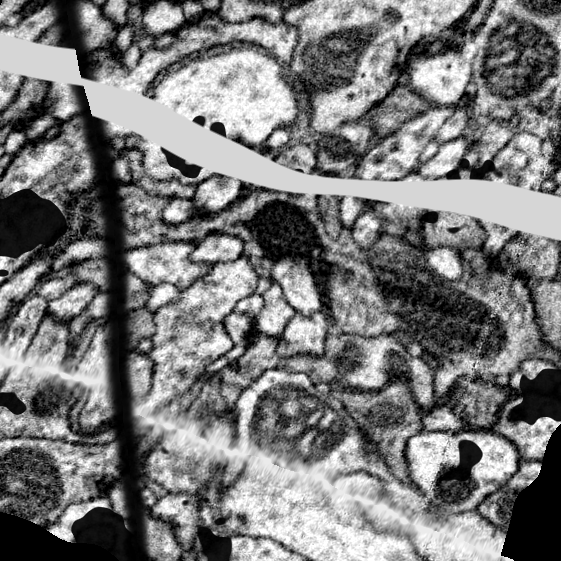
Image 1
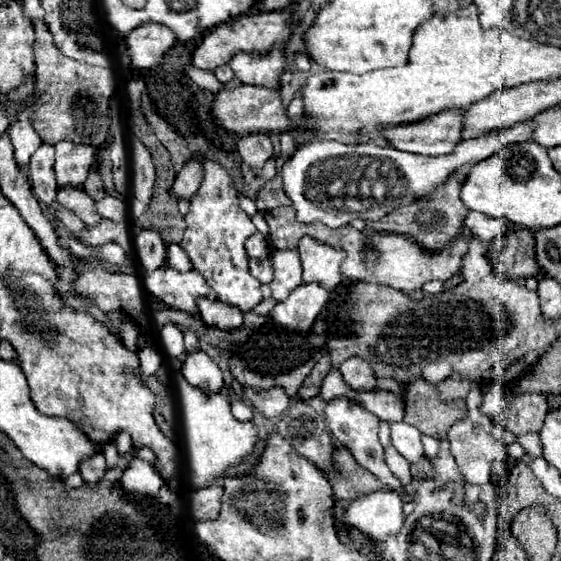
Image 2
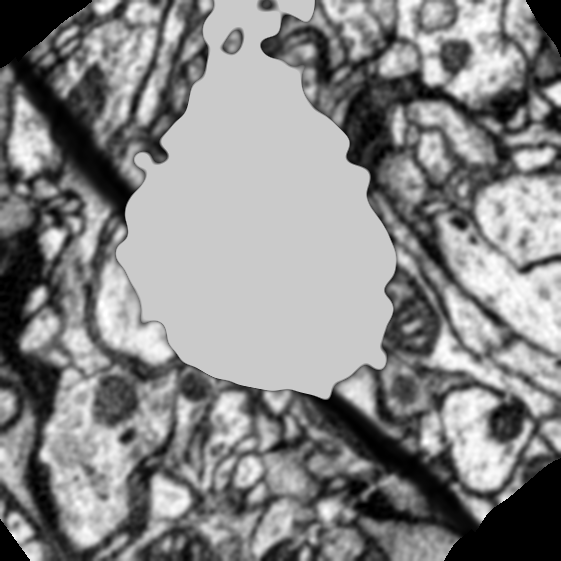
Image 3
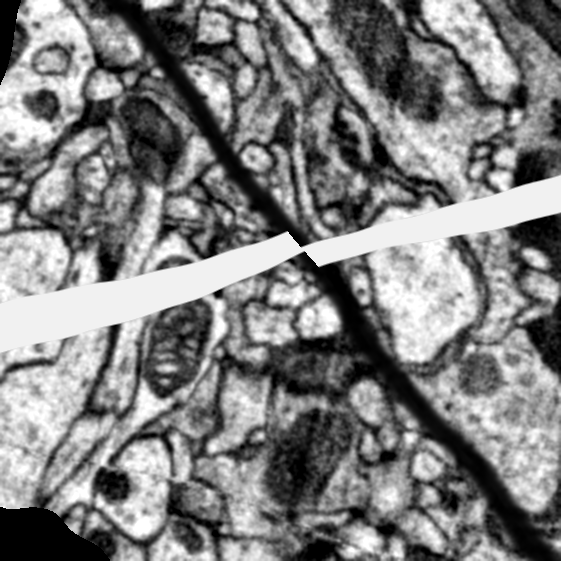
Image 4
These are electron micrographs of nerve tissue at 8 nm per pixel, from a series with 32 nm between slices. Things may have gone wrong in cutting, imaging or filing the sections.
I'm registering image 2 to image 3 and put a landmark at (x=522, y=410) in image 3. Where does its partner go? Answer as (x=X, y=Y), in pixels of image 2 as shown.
(x=519, y=146)

